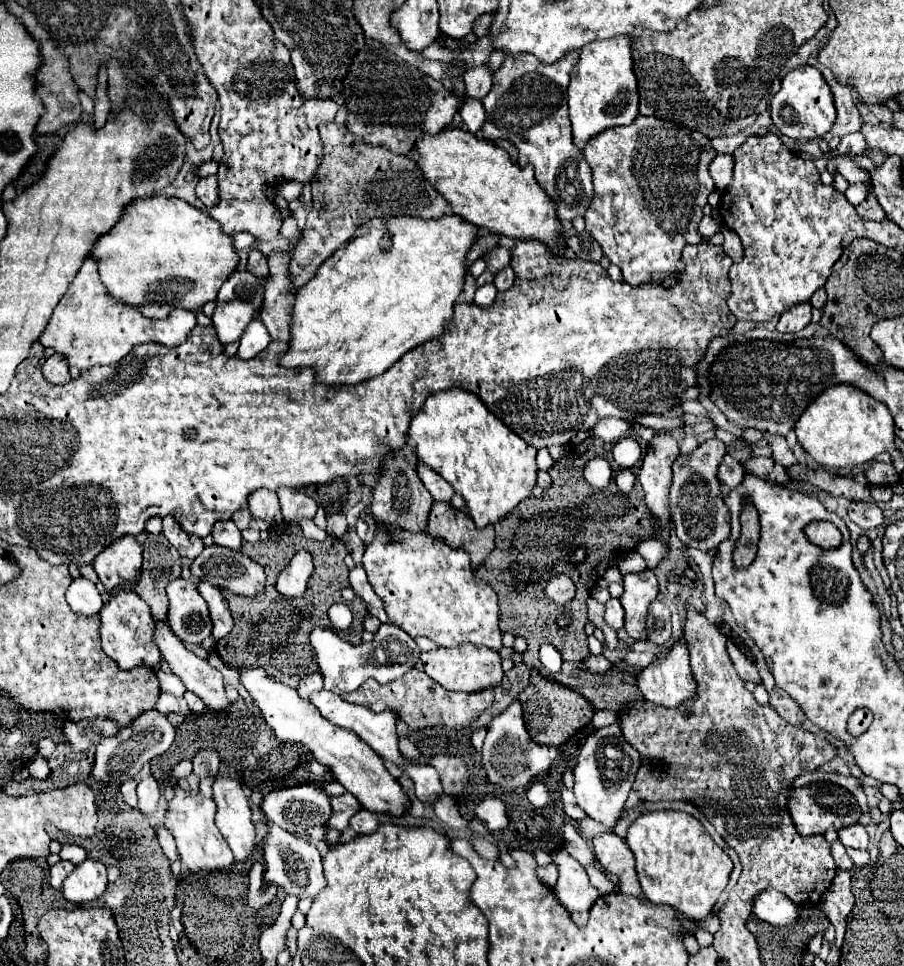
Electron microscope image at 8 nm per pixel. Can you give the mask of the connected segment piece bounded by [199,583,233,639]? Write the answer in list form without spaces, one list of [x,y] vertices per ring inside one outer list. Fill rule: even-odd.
[[[199,583],[199,593],[209,605],[209,615],[211,615],[211,621],[213,621],[213,637],[215,639],[227,637],[233,629],[233,617],[229,613],[225,597],[211,583]]]

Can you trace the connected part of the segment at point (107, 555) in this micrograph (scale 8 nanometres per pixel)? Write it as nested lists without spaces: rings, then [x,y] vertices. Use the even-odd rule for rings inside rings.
[[[123,535],[117,541],[113,541],[97,559],[91,563],[93,569],[99,575],[99,581],[111,591],[113,587],[139,579],[139,569],[141,569],[141,547],[135,541],[133,535]]]

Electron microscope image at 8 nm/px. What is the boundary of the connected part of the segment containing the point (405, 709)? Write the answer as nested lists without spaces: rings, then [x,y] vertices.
[[[413,667],[409,673],[393,681],[391,685],[379,685],[375,679],[367,679],[357,691],[349,691],[341,695],[349,703],[357,703],[369,707],[373,711],[397,711],[397,717],[407,723],[411,731],[425,729],[425,727],[449,727],[449,729],[467,729],[471,723],[485,713],[493,705],[493,691],[479,691],[479,693],[453,693],[443,691],[439,683],[435,683],[429,675],[421,669]]]

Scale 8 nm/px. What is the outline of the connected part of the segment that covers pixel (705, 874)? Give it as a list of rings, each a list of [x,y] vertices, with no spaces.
[[[653,811],[635,819],[627,833],[627,845],[635,855],[637,877],[647,899],[669,905],[689,919],[705,919],[733,871],[731,857],[711,839],[699,819],[681,811]]]

